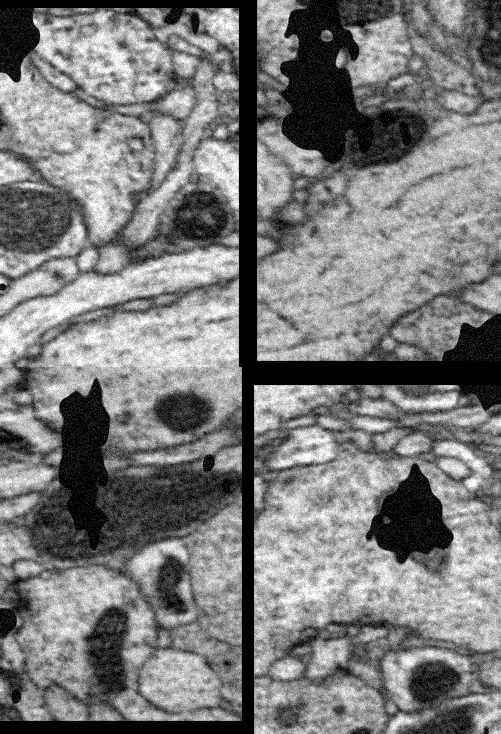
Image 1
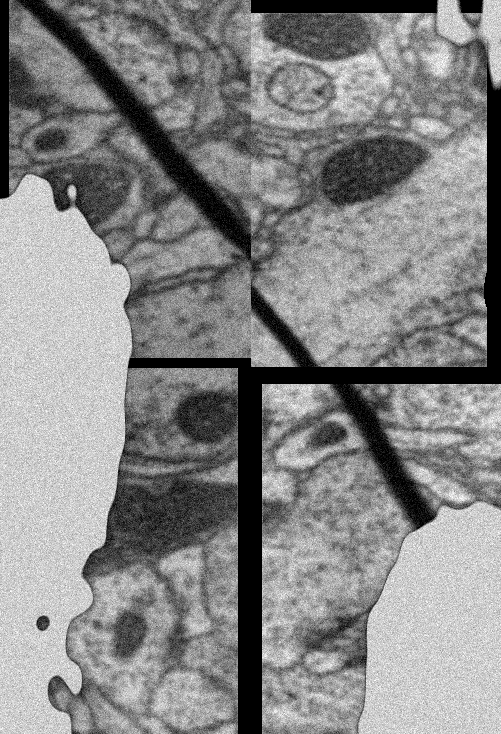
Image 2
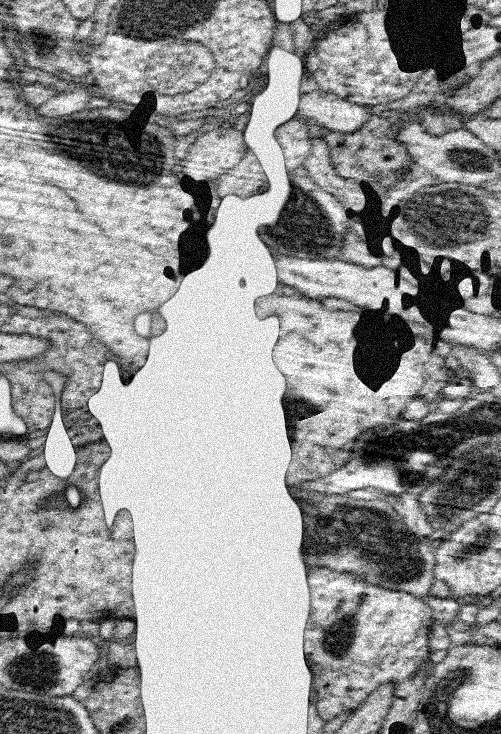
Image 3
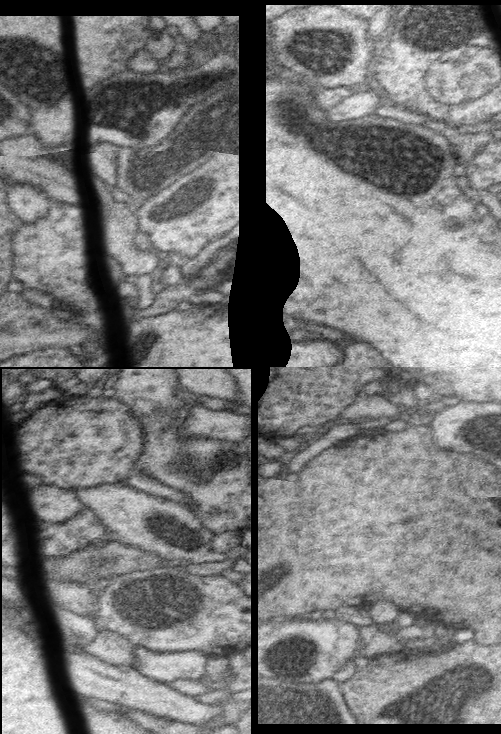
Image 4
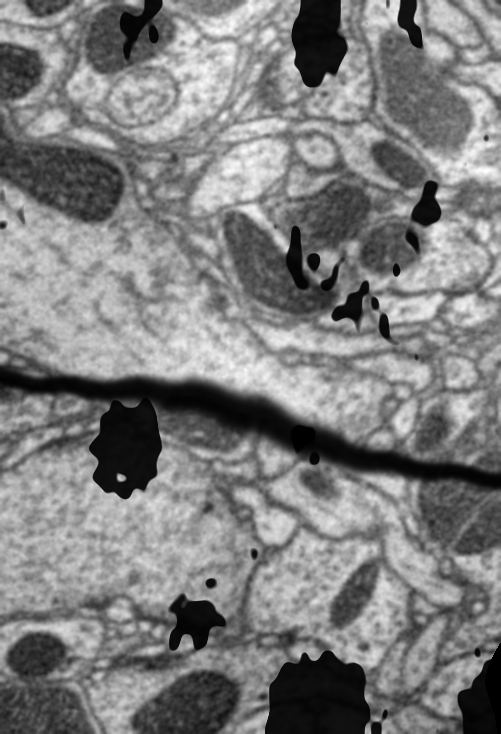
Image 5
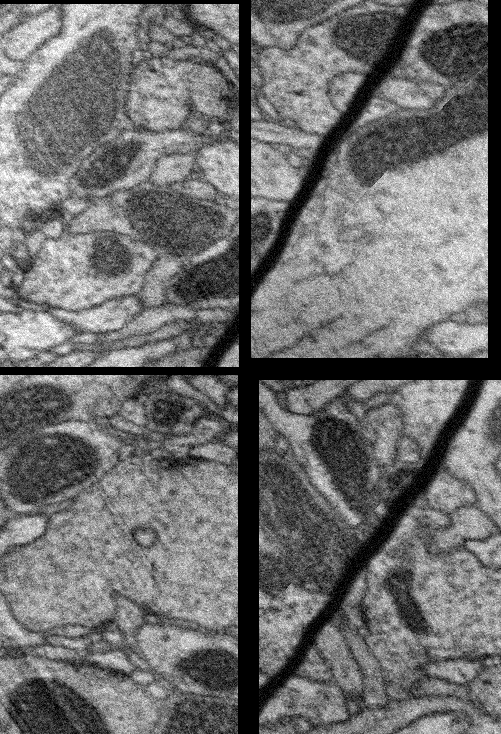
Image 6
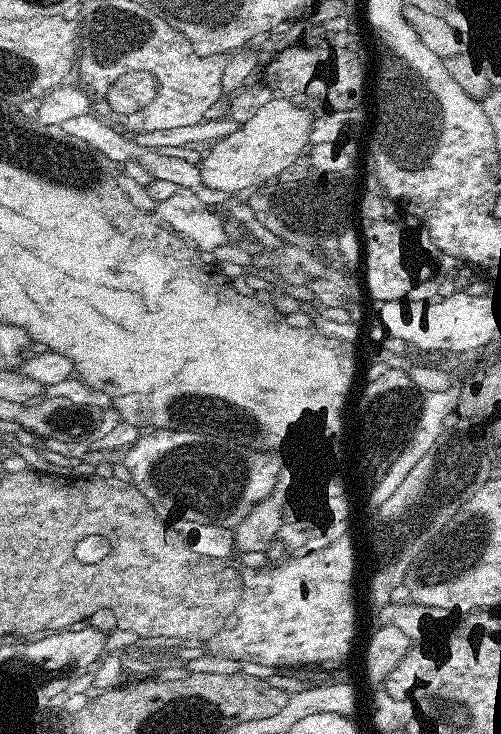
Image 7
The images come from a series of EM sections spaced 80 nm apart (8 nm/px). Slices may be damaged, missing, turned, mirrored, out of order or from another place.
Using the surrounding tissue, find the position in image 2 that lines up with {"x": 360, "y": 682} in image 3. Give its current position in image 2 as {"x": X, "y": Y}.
{"x": 119, "y": 673}

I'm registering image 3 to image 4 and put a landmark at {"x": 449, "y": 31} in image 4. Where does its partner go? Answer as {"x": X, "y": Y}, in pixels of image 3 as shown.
{"x": 155, "y": 29}

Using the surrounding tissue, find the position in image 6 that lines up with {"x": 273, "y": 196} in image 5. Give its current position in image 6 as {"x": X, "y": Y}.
{"x": 214, "y": 198}

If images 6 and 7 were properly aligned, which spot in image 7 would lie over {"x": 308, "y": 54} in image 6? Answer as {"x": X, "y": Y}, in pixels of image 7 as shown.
{"x": 190, "y": 45}

